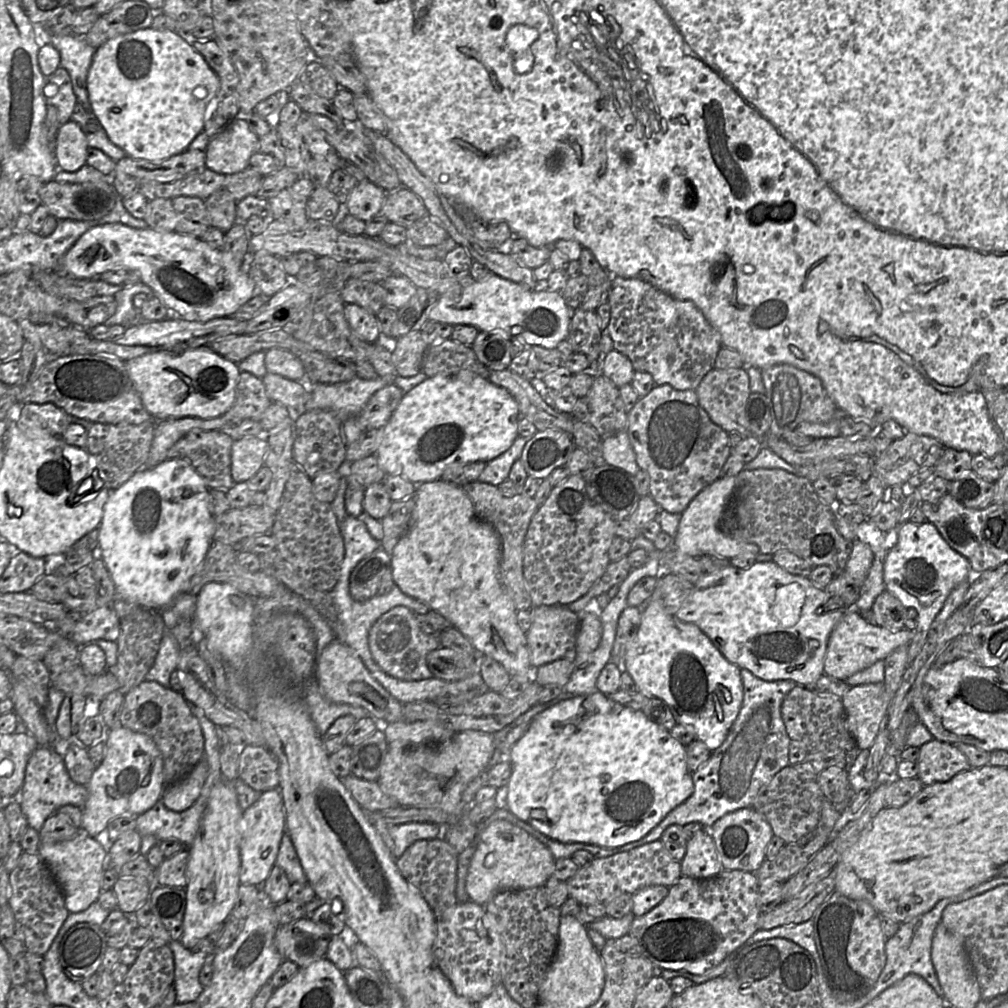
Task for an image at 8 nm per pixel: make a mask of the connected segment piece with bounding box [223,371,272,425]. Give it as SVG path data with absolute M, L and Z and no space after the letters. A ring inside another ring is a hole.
M240 371L234 403L223 416L230 425L247 418L259 421L271 402L262 378Z

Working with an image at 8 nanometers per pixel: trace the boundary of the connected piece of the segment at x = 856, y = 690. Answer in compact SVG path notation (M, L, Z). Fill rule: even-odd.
M884 683L851 687L841 697L847 715L847 726L859 749L870 749L880 729L887 725L891 697Z

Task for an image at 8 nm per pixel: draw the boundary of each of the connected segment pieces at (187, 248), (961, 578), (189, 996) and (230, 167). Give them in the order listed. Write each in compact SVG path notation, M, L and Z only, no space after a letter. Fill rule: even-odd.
M107 223L86 231L63 257L60 270L79 279L93 279L114 267L127 267L141 277L163 304L172 312L172 317L189 321L208 321L228 317L250 298L256 295L256 285L249 275L252 253L245 254L244 262L237 262L222 248L216 248L201 238L172 231L133 228L121 223Z
M906 522L900 527L897 543L887 552L884 562L884 584L906 608L917 610L917 627L908 644L908 665L921 652L931 626L952 590L968 580L970 562L952 549L934 524Z
M179 940L169 942L174 956L174 982L176 1003L185 1004L196 1001L204 987L199 982L199 973L206 963L205 957L200 957L185 948Z
M245 116L234 118L211 138L206 153L206 167L230 175L250 166L251 156L259 151L259 137L250 129Z

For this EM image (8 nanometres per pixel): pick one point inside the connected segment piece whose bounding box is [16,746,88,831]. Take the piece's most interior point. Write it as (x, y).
(47, 786)

